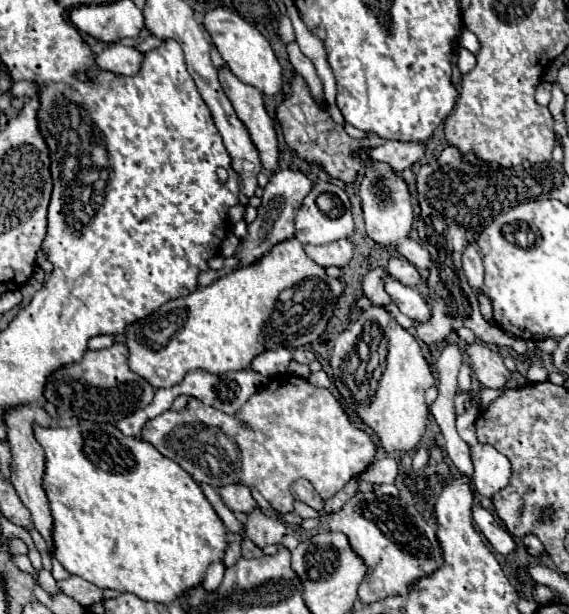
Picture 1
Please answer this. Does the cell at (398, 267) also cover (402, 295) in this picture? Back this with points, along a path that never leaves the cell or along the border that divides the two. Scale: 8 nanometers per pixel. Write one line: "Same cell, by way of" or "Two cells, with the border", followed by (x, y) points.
Two cells, with the border (389, 275), (392, 275), (394, 278), (396, 278), (398, 282), (401, 282), (406, 286), (411, 286), (412, 288), (420, 288)

